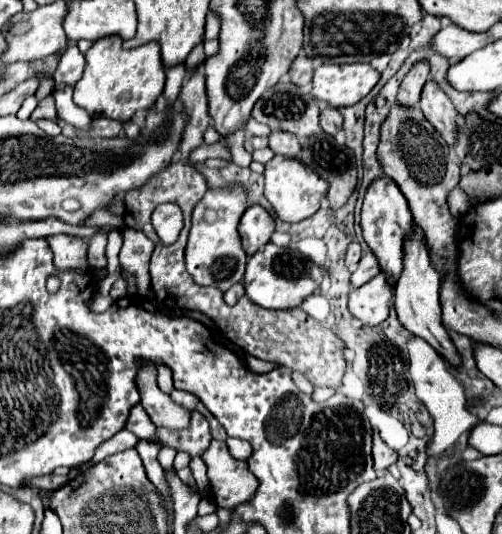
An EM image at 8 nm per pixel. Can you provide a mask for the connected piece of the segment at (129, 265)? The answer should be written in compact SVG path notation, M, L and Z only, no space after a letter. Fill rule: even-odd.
M125 227L121 231L123 235L123 247L119 253L121 267L125 273L135 277L137 283L137 293L141 297L147 297L149 293L149 259L153 253L155 243L147 239L141 231Z

